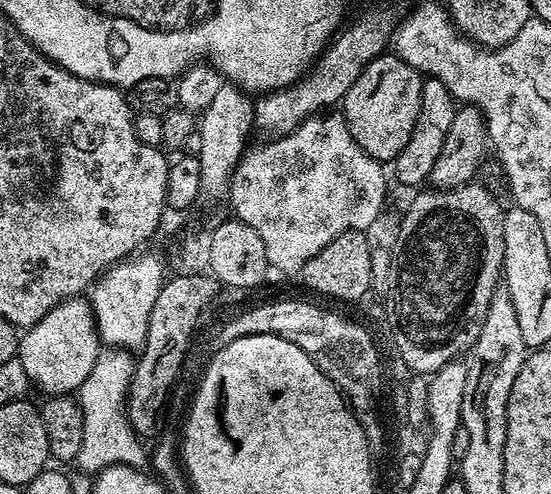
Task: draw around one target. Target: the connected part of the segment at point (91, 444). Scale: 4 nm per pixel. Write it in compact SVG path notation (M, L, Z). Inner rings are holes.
M103 351L96 359L88 378L77 390L77 400L83 406L84 437L77 458L80 465L90 475L98 474L108 465L129 465L143 467L148 464L148 450L143 450L141 437L131 429L127 415L128 389L134 375L136 362L127 361L123 351Z

